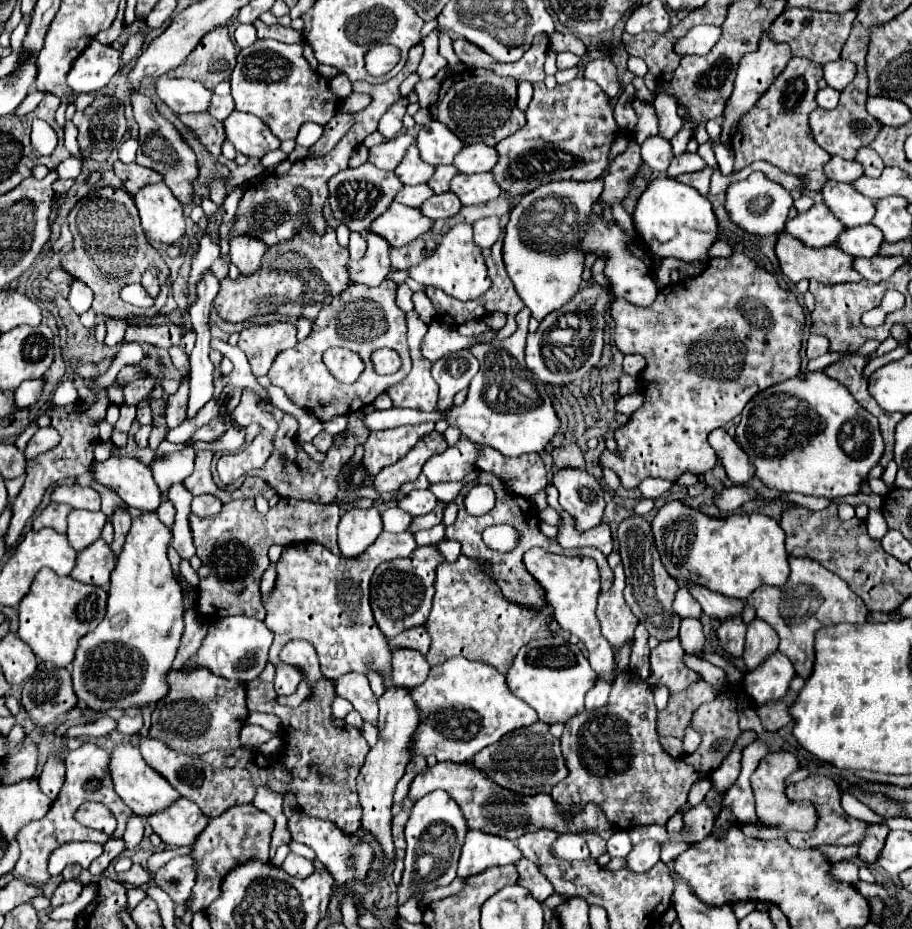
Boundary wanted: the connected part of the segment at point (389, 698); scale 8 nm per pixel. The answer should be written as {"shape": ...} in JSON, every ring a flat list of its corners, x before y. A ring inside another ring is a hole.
{"shape":[[388,686,382,698,378,700,380,706,380,740,378,744,368,752,366,762,356,778,358,782,358,798,364,808,362,816,362,828,372,830,378,836,378,842,382,844,382,850,388,860,394,860,394,844,390,834,390,806,392,806,392,794,396,788,396,782,402,778,406,764,410,762,412,752,408,750,412,734,418,726,418,714,416,714,416,702,412,702,412,696,408,694,408,688]]}

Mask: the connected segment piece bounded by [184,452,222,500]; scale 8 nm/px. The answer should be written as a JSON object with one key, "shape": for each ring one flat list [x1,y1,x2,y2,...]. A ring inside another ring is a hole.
{"shape":[[198,452,196,454,196,466,194,472,184,480,184,486,188,492,196,494,214,494,222,500,222,490,214,484,212,472,210,472,210,460,214,452]]}

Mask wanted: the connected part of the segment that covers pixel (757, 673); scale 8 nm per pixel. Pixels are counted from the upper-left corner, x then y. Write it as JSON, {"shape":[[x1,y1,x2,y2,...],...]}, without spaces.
{"shape":[[774,652,762,666,744,676,744,690,756,702,756,706,764,706,768,702,778,702,786,696,796,670,788,656,782,652]]}

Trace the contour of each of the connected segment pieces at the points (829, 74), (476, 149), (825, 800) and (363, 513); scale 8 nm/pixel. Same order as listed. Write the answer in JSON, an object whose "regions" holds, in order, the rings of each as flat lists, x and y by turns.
{"regions":[[[838,58,834,62,824,64,824,80,828,82,828,86,832,86,838,92,842,92,852,82,854,76,856,76,856,64,854,62]],[[484,142,464,146,462,152,454,158,454,166,462,174,478,174,478,172,492,172,492,166,496,166,496,148,484,146]],[[810,774,806,780,802,782,796,782,796,784,790,784,786,788,786,796,790,800,810,800,818,814,820,814,820,820,818,820,818,826,816,830,810,834,802,834,802,832,790,832,788,834,788,842,790,846,794,848,800,848,800,850,808,850,810,846,812,848,818,848,818,846,824,846,824,844,832,844,832,846,850,846,850,844,860,844,862,842,862,836,868,828,868,822,862,822,862,820,856,820,856,818,850,818,842,804,840,804,840,790,838,790,838,784,828,778,828,776,818,776,818,774]],[[376,506,372,508,348,508,340,514,338,522,338,546,342,556,360,556,382,532,382,518]]]}

